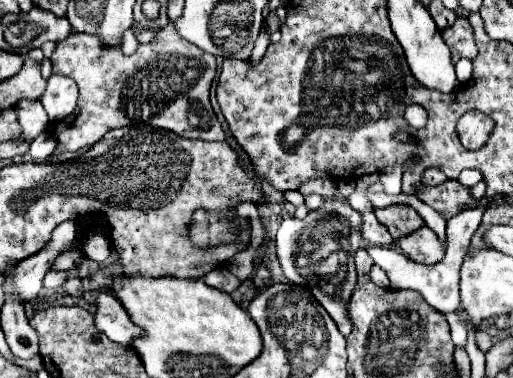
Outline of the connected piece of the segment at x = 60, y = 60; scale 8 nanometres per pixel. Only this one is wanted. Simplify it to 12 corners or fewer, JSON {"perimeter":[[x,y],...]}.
{"perimeter":[[166,26],[132,56],[70,34],[50,58],[78,116],[56,150],[122,126],[226,140],[216,56]]}

